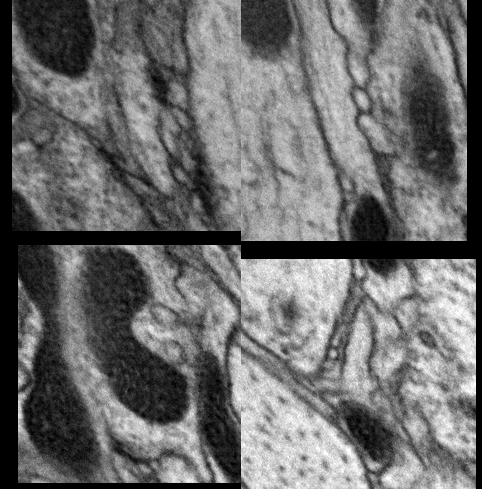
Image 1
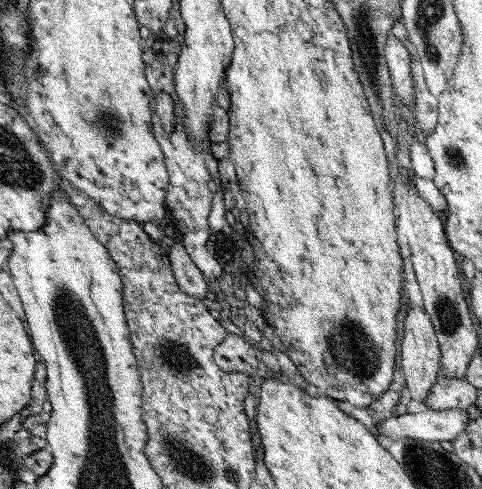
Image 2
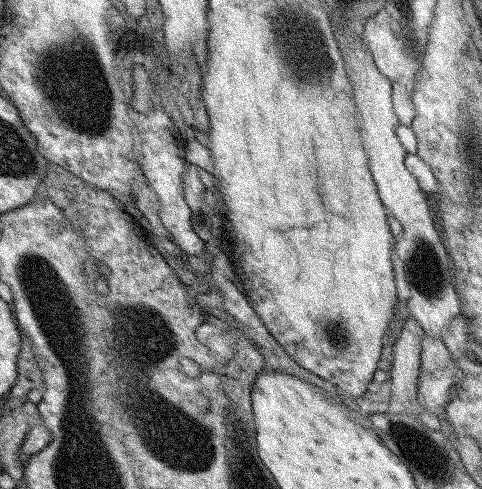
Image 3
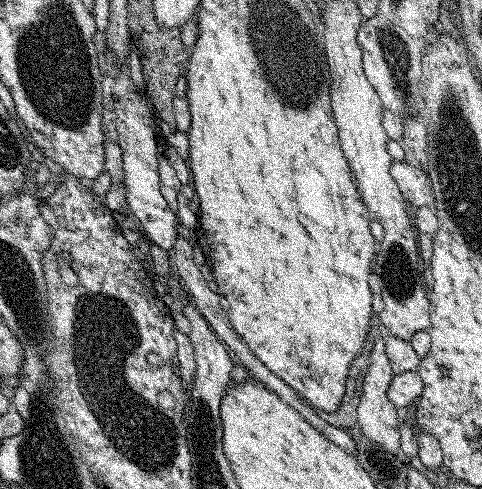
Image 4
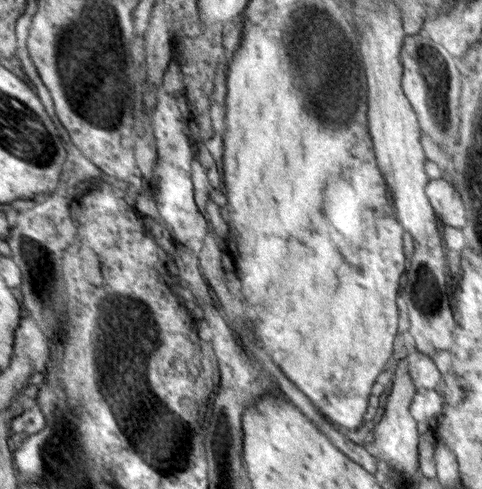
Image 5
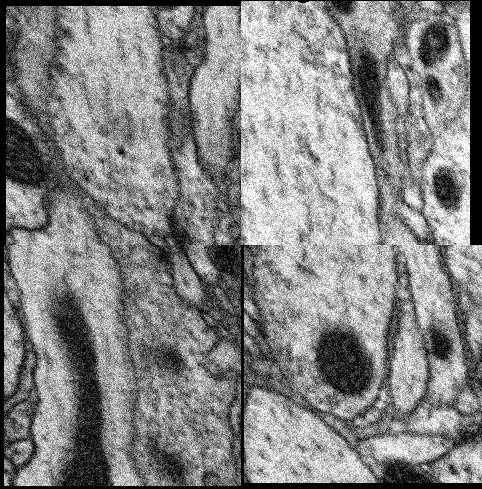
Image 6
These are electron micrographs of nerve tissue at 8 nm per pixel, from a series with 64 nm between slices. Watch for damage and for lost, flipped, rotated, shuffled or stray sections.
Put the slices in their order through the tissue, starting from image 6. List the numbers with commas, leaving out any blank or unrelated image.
6, 2, 3, 1, 4, 5

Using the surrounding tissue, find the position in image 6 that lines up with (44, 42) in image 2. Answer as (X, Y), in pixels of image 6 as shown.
(63, 41)

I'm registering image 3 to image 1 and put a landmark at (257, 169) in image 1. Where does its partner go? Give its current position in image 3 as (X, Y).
(307, 212)

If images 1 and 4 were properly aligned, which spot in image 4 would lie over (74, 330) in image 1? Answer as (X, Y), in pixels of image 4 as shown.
(69, 378)

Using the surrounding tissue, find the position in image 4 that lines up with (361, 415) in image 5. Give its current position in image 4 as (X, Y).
(339, 398)

